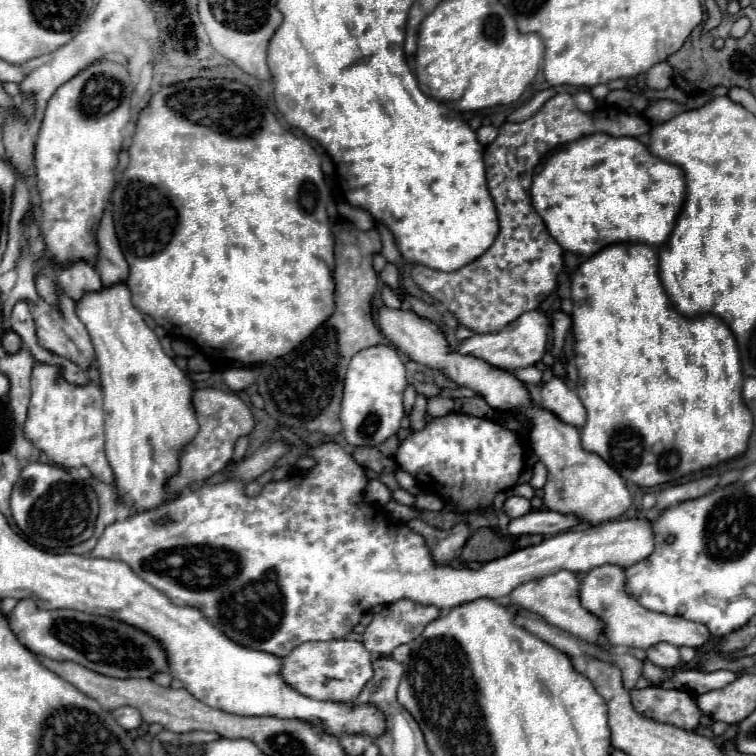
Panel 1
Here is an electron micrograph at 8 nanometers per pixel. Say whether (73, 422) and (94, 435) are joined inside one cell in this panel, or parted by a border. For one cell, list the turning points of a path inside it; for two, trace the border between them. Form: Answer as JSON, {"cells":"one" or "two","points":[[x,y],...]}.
{"cells":"one","points":[[82,434]]}

